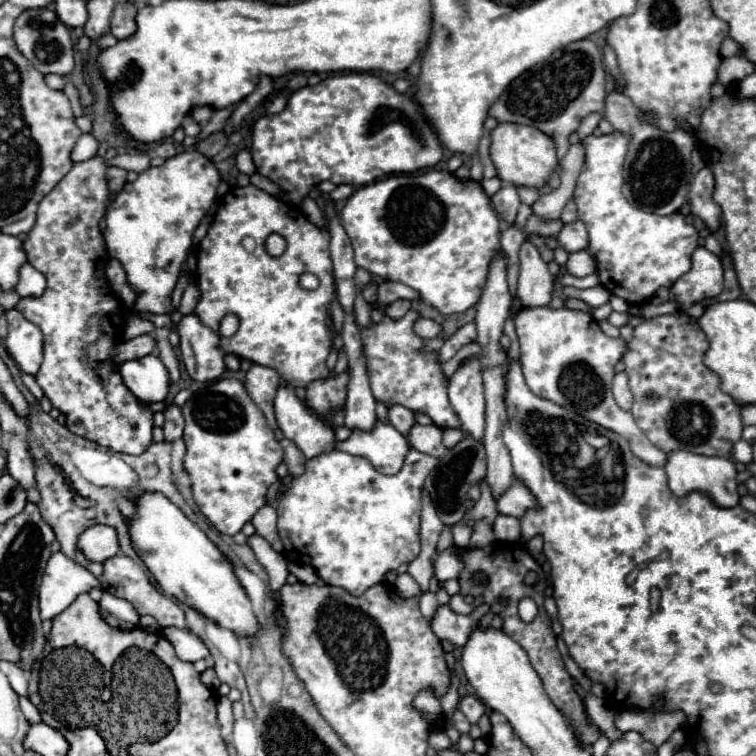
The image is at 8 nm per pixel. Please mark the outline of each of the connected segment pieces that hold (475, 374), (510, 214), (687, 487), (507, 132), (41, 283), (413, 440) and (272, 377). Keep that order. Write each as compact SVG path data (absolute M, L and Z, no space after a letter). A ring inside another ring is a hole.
M472 356L454 372L448 384L448 398L456 416L460 418L462 434L474 440L482 440L486 428L486 414L478 356Z
M516 186L500 188L500 190L492 196L492 204L494 204L496 214L498 214L502 220L514 224L516 214L518 214L518 208L520 208L520 198L518 198L518 192L516 192Z
M674 450L674 452L668 452L664 470L668 476L668 486L676 496L684 496L692 490L702 490L702 492L708 492L716 504L726 508L736 506L740 500L736 490L736 466L726 456L702 456L686 450Z
M502 122L490 132L490 156L498 170L498 178L512 182L516 186L534 186L540 188L546 184L548 176L556 170L556 146L550 136L544 132L536 132L536 128L528 128L522 124Z
M24 262L20 268L20 280L16 284L16 292L26 298L26 296L40 296L46 290L46 276L38 272L30 262Z
M414 424L408 432L408 444L424 454L436 456L440 458L444 454L444 446L442 446L442 430L434 424L430 426L422 426L422 424Z
M252 364L252 368L246 374L246 392L252 398L252 402L262 410L266 416L268 428L276 430L276 418L274 418L274 398L280 386L280 376L274 368Z

